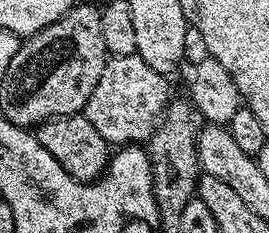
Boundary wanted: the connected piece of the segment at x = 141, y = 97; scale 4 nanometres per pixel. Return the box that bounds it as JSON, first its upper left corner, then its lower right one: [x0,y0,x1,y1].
[84,53,172,147]

